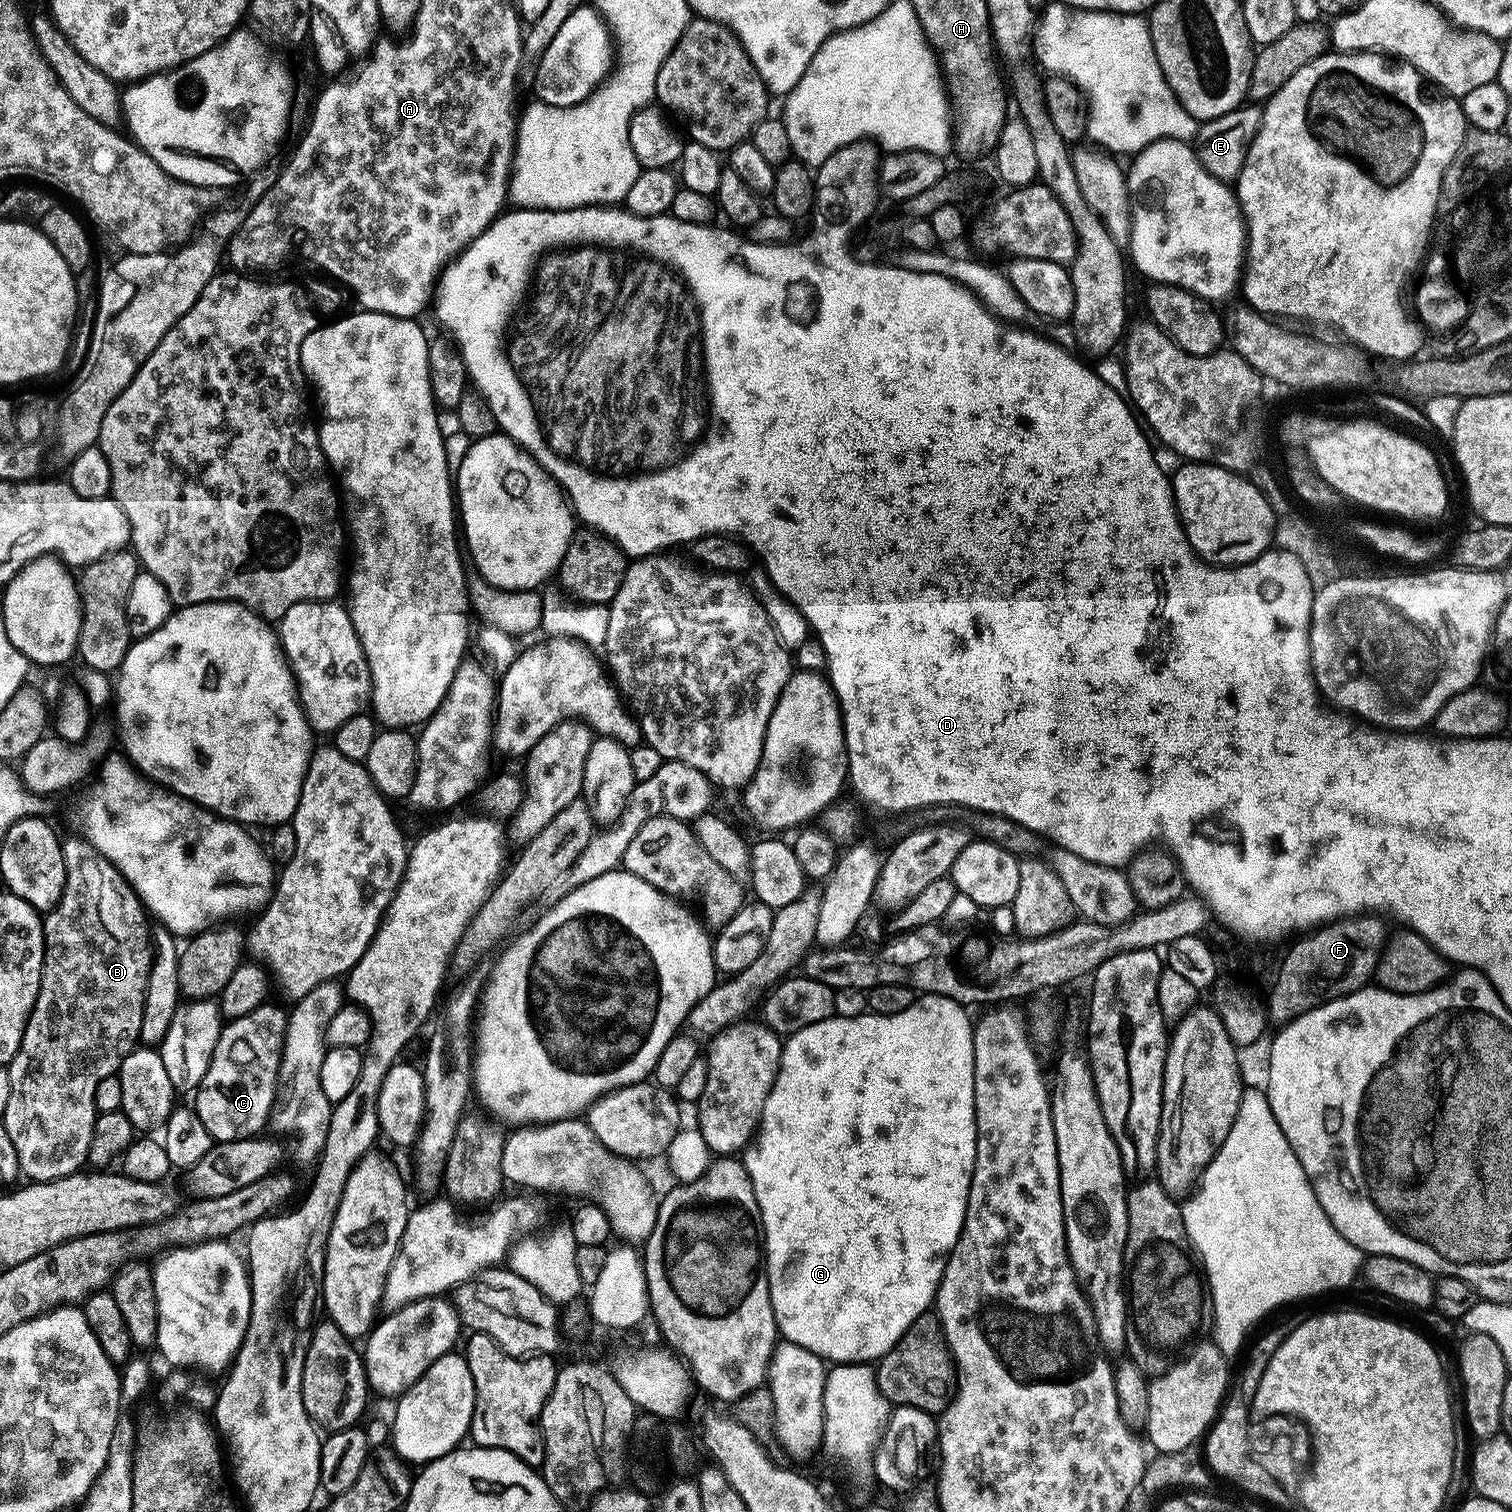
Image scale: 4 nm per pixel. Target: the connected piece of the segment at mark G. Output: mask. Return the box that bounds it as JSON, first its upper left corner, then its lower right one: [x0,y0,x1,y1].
[742,994,976,1364]

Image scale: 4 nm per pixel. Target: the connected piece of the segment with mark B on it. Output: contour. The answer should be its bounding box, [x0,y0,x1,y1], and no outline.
[2,839,154,1182]

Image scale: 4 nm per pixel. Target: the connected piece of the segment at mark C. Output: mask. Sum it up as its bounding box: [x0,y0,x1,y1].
[194,1003,288,1141]

